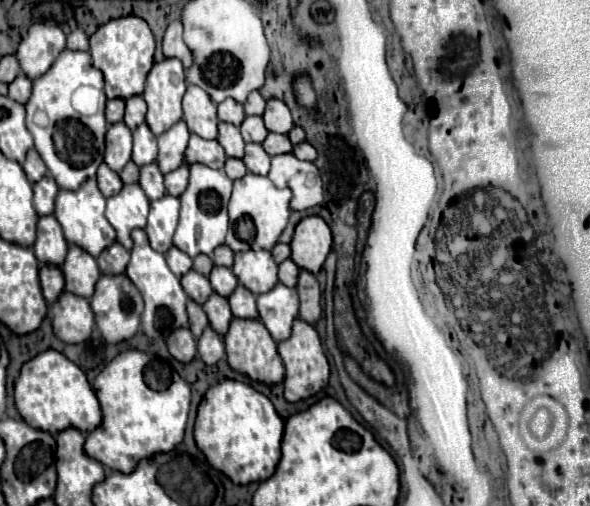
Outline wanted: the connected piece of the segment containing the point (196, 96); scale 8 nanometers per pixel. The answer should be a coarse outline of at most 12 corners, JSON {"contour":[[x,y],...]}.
{"contour":[[187,86],[183,120],[201,138],[217,138],[217,106]]}

